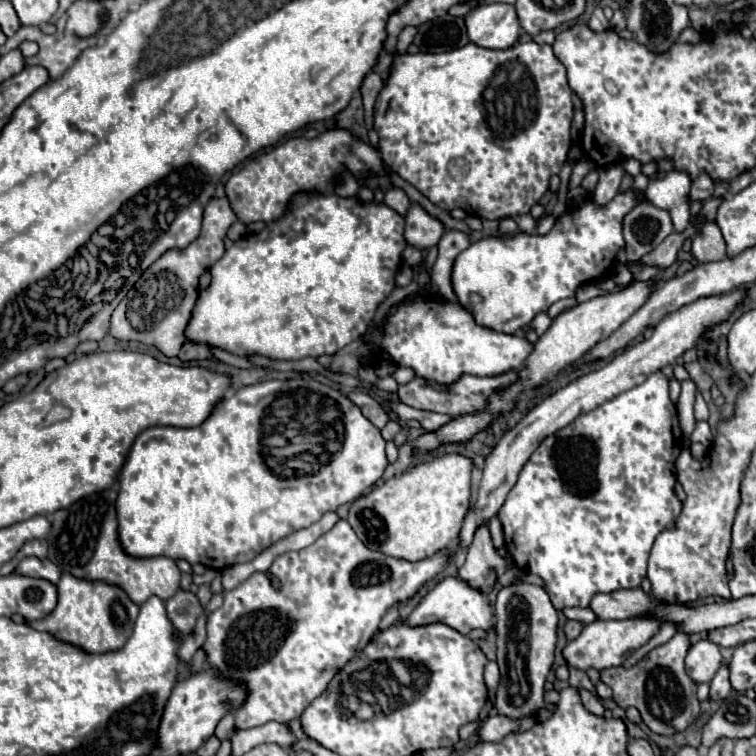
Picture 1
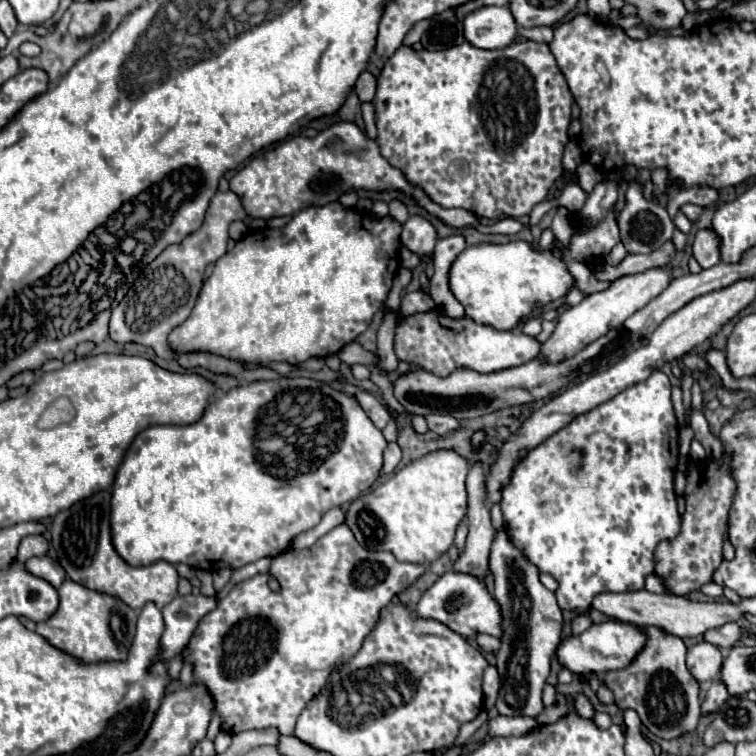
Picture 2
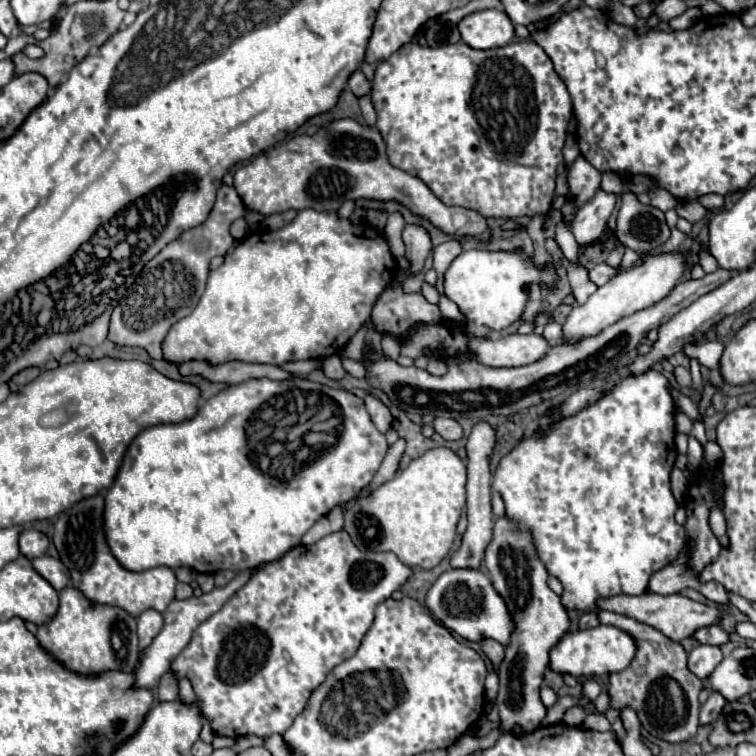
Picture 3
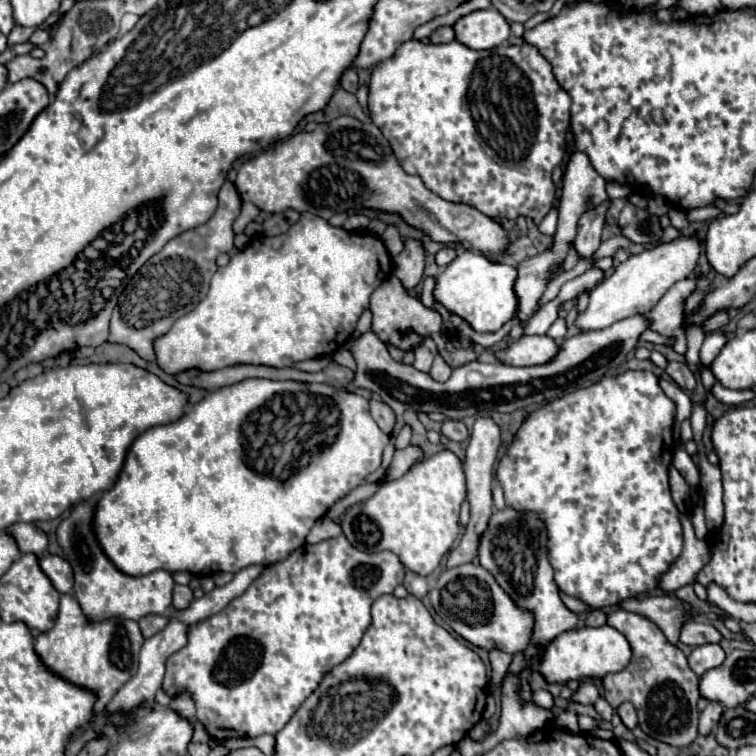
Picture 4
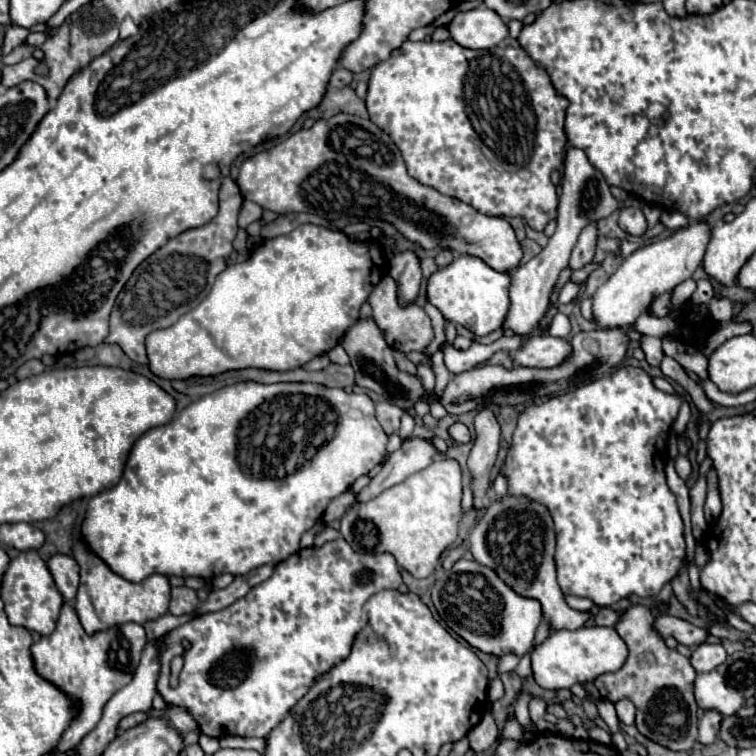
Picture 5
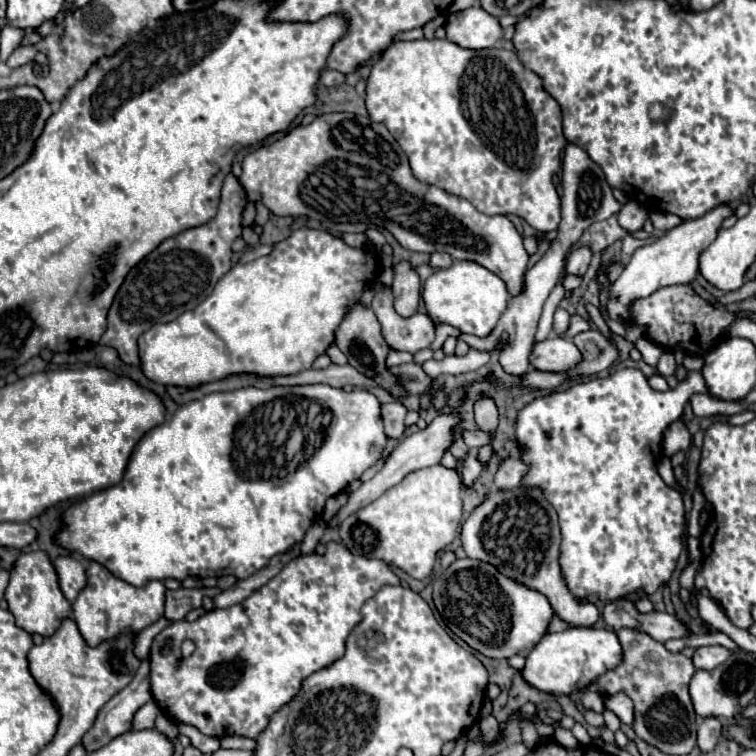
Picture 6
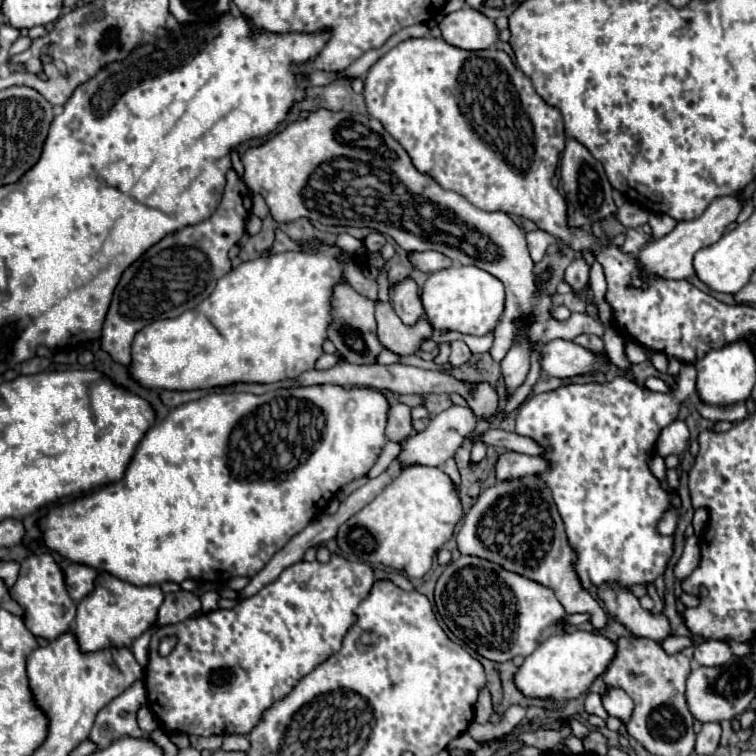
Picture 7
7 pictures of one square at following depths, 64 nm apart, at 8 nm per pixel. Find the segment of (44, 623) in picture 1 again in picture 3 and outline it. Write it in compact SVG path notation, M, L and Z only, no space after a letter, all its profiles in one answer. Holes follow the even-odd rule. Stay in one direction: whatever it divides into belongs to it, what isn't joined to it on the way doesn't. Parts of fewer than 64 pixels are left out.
M76 588L60 592L56 616L38 628L38 644L64 668L82 676L100 676L110 670L134 672L138 664L138 628L130 614L116 606L92 606Z

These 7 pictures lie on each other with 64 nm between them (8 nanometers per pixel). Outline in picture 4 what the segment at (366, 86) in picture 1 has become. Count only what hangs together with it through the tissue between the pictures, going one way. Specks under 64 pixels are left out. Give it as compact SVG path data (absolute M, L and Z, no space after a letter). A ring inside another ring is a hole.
M348 68L348 70L340 76L338 86L340 86L340 88L344 88L344 90L348 90L348 92L356 92L356 86L358 86L356 70L354 70L354 68Z

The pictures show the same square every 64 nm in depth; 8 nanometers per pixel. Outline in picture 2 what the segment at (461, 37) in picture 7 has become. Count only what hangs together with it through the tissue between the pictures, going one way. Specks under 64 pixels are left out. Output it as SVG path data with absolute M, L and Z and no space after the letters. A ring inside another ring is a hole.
M486 6L466 14L464 38L476 48L506 48L516 40L516 24L508 6Z

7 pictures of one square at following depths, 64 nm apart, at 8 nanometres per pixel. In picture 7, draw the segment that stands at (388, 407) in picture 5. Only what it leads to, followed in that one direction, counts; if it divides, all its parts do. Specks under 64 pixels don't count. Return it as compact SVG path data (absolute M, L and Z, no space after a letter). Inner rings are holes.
M396 404L388 412L388 426L386 426L386 438L392 442L404 442L412 436L412 418L410 418L410 406Z

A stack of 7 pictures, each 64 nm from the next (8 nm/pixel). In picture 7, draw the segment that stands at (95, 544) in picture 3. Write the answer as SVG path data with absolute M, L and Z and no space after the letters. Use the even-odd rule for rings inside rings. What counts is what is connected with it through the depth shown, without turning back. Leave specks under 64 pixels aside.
M100 572L94 592L86 596L86 600L78 602L78 612L72 624L80 652L86 654L104 648L130 648L132 642L154 624L162 600L164 594L160 586L134 586L110 576L108 572Z

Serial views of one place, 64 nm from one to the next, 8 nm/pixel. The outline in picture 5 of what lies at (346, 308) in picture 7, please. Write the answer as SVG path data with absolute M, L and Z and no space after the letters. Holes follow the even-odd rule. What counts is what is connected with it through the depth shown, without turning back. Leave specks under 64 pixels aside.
M358 318L342 336L340 346L346 350L346 354L350 356L350 364L356 372L356 386L362 388L370 388L378 394L382 394L388 402L400 406L402 410L410 408L416 404L416 400L424 394L422 390L422 380L414 378L406 372L400 372L394 364L394 356L390 352L390 346L386 344L382 330L378 328L378 324L374 322L374 318Z

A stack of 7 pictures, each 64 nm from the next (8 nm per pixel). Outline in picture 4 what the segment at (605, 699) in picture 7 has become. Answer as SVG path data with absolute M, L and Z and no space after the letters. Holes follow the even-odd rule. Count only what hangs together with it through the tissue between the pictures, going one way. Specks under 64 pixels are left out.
M624 702L624 704L618 706L618 716L622 718L624 726L630 728L630 730L632 730L632 728L636 726L636 722L638 722L638 718L636 718L636 708L634 708L630 702Z

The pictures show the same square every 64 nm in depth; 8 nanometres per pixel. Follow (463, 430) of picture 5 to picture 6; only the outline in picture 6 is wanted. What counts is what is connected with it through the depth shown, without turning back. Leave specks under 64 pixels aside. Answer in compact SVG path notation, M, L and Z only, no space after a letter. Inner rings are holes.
M462 430L462 438L470 448L480 448L480 446L490 444L494 440L494 434L492 432L482 432L482 430L476 430L476 432Z

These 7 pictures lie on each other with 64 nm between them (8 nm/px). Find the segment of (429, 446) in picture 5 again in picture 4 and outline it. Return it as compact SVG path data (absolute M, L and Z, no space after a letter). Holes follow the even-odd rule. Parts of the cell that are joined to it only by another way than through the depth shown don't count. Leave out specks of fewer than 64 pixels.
M406 446L402 450L396 450L394 452L394 458L390 462L390 466L386 468L386 474L384 474L384 482L392 482L392 480L398 480L402 478L412 466L416 466L418 462L424 460L424 452L420 446Z

